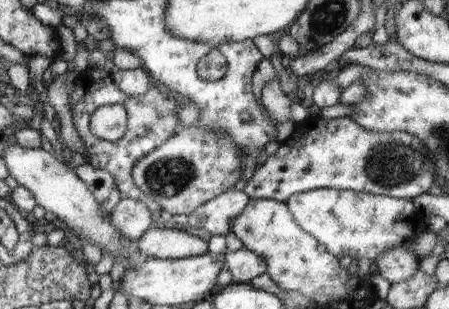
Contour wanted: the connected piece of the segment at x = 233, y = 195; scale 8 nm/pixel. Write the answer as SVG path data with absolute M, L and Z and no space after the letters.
M232 189L212 198L189 214L187 228L204 228L211 235L227 235L234 219L246 208L250 198L243 191Z

